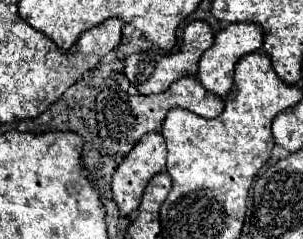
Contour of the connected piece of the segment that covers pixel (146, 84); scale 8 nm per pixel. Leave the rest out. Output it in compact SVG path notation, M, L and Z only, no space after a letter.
M195 20L185 28L183 34L183 46L177 52L167 52L167 54L155 54L151 56L151 74L145 76L145 52L135 52L131 56L125 58L125 76L129 78L129 82L137 88L137 92L141 94L159 94L165 92L175 80L179 80L181 76L195 76L197 74L197 64L201 54L213 46L213 32L211 26L207 22Z

